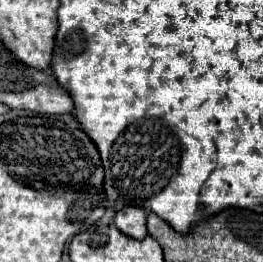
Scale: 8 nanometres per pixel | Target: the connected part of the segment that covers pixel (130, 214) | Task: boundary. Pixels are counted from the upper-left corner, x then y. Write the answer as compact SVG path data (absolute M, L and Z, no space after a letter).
M127 206L115 214L115 226L129 238L141 240L147 236L147 212L135 206Z

